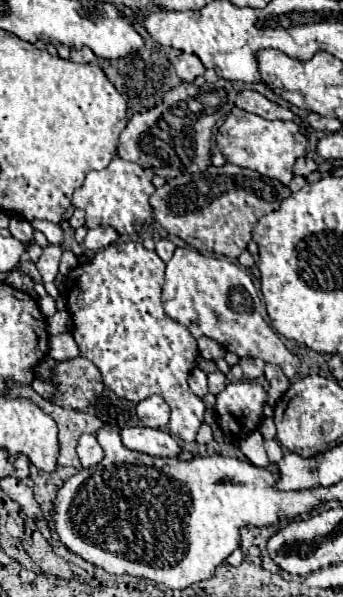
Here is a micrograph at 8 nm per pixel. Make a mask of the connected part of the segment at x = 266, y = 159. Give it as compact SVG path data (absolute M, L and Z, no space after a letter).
M234 108L224 124L218 128L216 142L220 146L220 152L226 156L230 164L250 168L260 172L266 178L276 178L284 186L288 186L294 178L294 164L298 158L306 156L308 152L308 140L300 132L300 126L296 122L286 120L264 120L256 114L248 114L240 108Z

